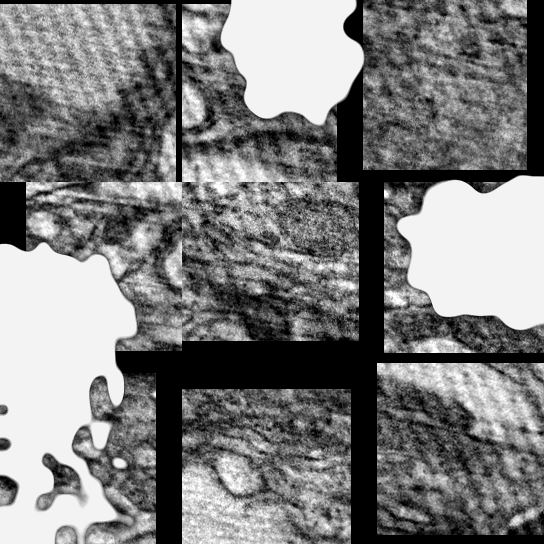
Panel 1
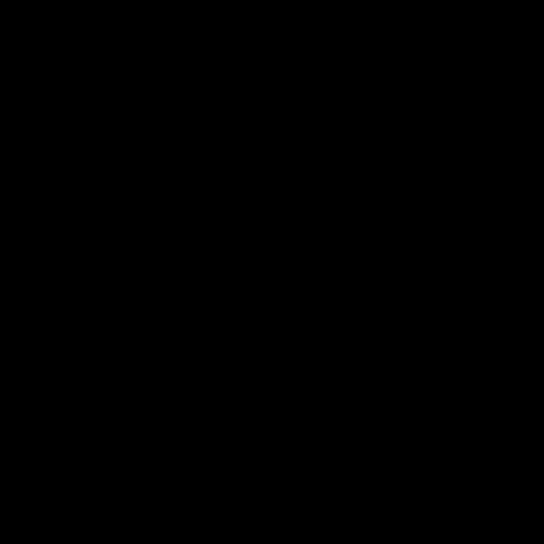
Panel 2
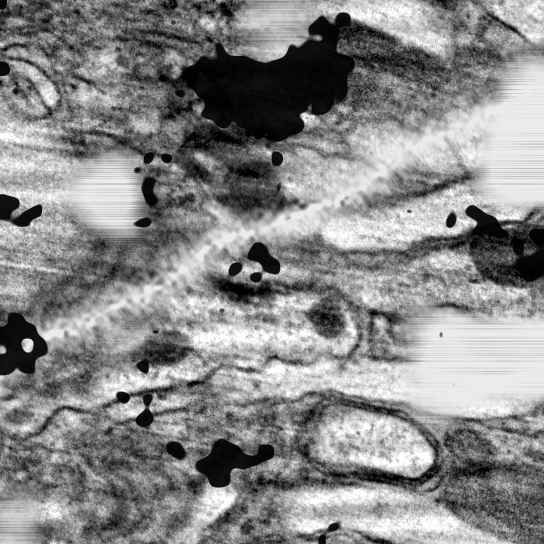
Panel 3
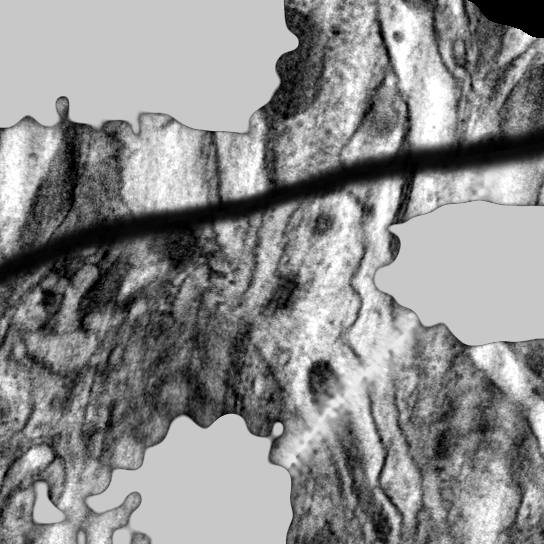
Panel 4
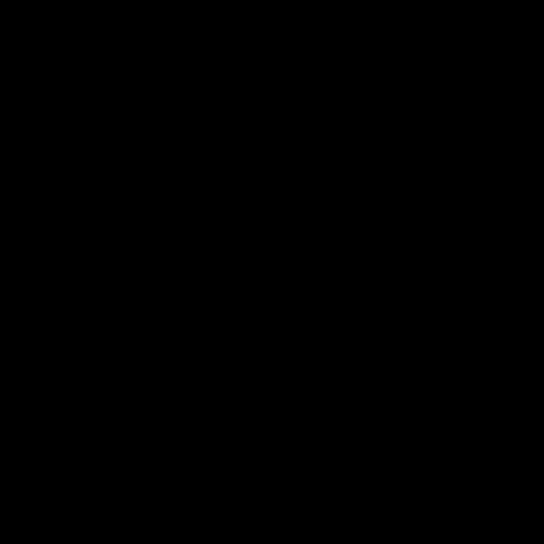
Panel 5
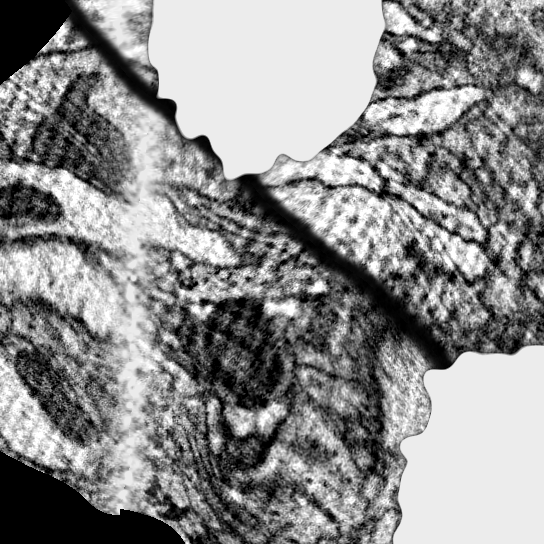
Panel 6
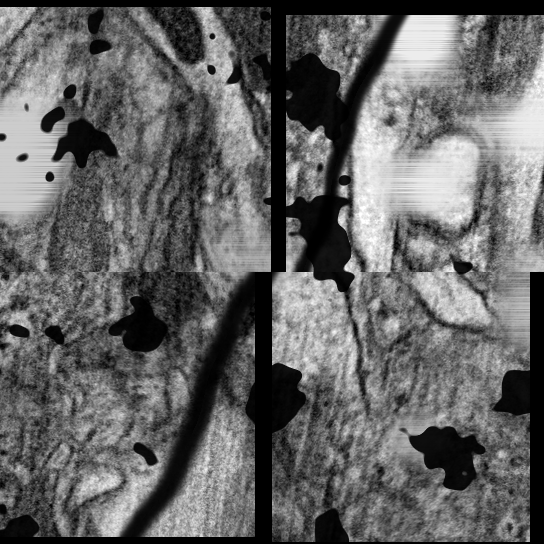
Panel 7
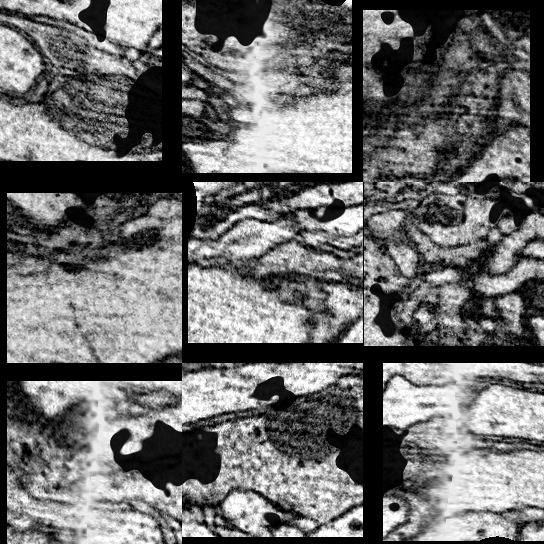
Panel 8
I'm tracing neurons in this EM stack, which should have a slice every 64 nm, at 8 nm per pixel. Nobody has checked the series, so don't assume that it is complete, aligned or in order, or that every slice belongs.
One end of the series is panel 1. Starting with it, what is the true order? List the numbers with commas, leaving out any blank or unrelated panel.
1, 7, 6, 3, 4, 8

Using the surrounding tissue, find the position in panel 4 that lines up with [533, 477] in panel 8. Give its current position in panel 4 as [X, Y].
[506, 189]

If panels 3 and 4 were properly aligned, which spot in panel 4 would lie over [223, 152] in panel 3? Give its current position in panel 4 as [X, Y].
[128, 264]

